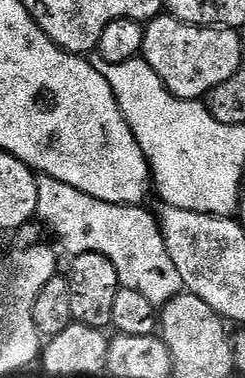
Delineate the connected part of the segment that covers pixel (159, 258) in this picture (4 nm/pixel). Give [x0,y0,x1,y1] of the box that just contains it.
[37,175,186,305]

